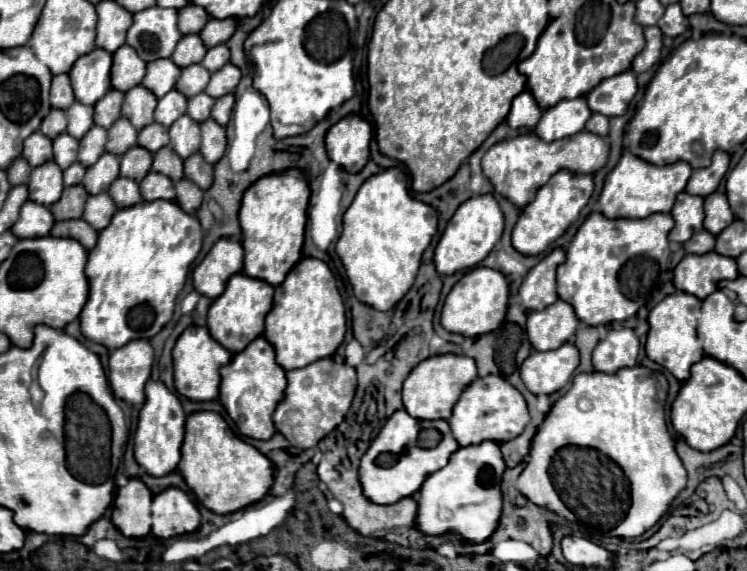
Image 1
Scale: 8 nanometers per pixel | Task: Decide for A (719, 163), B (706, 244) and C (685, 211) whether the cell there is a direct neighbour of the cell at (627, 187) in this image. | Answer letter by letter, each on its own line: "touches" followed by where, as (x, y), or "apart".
A: touches (688, 179)
B: apart
C: touches (675, 200)

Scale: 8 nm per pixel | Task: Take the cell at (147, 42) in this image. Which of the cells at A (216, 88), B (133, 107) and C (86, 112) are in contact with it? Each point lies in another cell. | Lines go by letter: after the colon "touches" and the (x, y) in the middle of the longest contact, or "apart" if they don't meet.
A: apart
B: apart
C: apart

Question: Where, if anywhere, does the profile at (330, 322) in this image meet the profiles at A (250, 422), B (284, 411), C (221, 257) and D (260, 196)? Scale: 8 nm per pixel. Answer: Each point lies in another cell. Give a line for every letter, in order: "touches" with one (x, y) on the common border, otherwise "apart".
A: touches (274, 352)
B: touches (309, 363)
C: apart
D: touches (287, 273)

